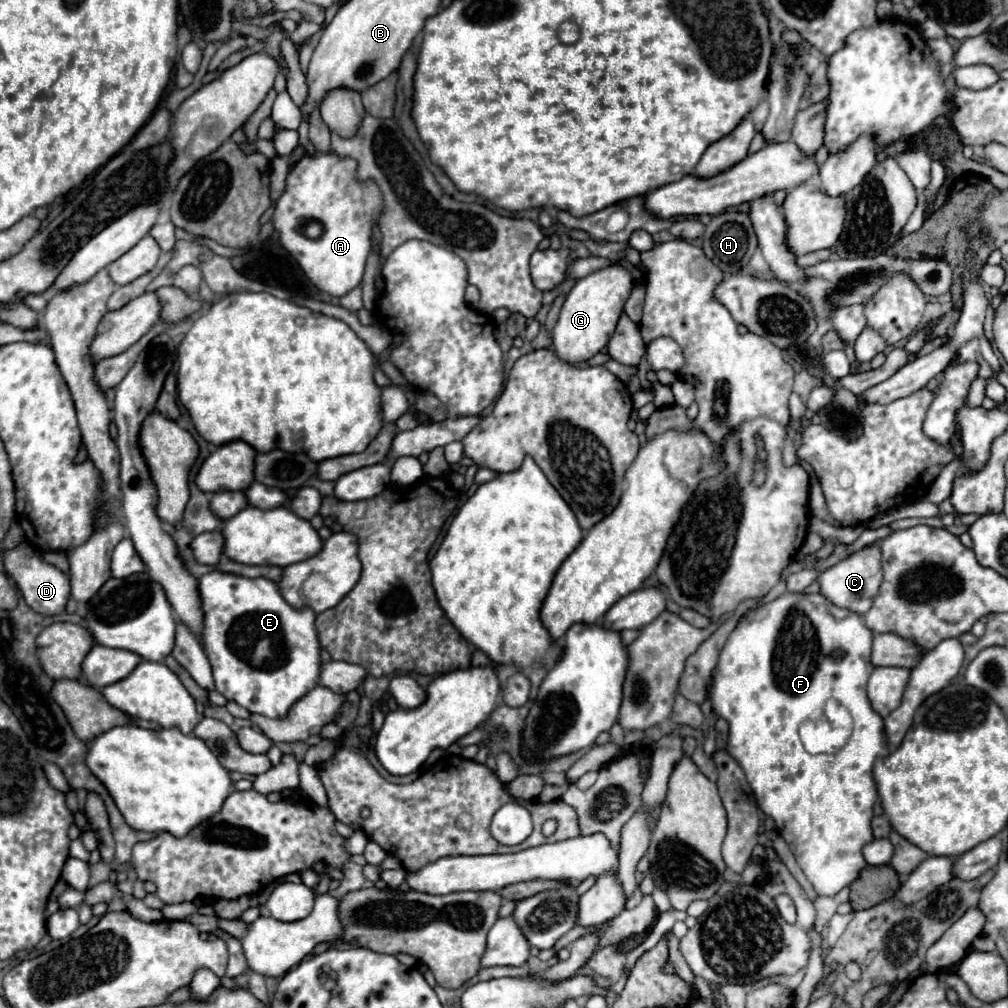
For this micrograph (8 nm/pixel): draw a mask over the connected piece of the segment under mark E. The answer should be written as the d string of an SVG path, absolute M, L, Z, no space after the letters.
M216 569L200 579L198 589L206 613L204 651L214 671L216 691L250 713L270 719L286 717L288 709L320 679L316 613L286 603L280 587L266 577L250 579Z

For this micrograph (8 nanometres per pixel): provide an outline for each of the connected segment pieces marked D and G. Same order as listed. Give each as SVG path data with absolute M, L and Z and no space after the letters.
M20 543L16 549L12 551L4 551L4 565L6 565L6 573L14 577L16 585L20 587L26 603L42 615L58 615L66 609L68 597L70 597L70 579L56 569L54 565L48 565L40 559L40 555L28 545L28 543Z
M618 265L612 267L604 267L584 279L580 279L572 291L566 295L564 305L560 307L560 315L558 315L558 323L552 331L552 349L556 353L556 357L560 357L562 361L576 365L576 363L584 363L590 357L594 357L596 353L600 353L618 323L618 317L624 309L624 303L632 291L632 275Z

